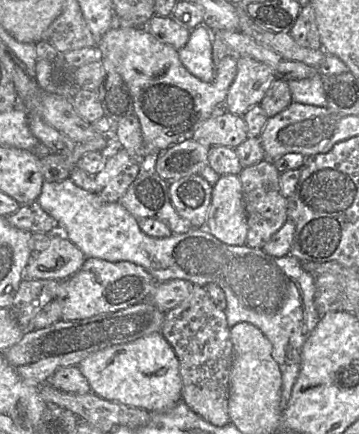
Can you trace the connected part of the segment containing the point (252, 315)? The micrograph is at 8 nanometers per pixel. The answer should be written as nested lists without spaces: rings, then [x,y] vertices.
[[[69,177],[60,182],[43,181],[36,201],[47,214],[55,219],[58,229],[83,252],[86,258],[138,264],[145,268],[158,283],[183,279],[202,287],[210,283],[218,285],[225,293],[225,315],[228,326],[231,328],[238,322],[249,322],[261,330],[270,341],[272,356],[282,374],[280,403],[283,413],[301,368],[301,348],[321,317],[314,302],[314,278],[302,268],[301,261],[290,254],[274,257],[262,249],[251,248],[247,245],[225,244],[212,235],[206,227],[192,228],[186,233],[172,234],[166,238],[148,236],[140,229],[137,219],[121,203],[105,202],[95,192],[76,186]]]

